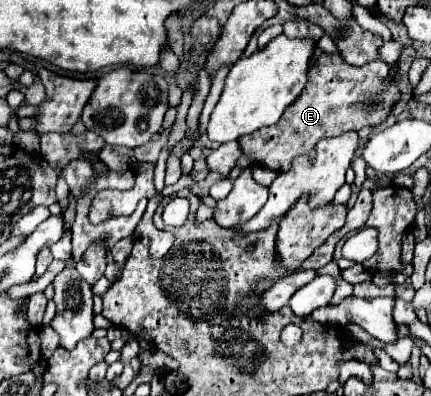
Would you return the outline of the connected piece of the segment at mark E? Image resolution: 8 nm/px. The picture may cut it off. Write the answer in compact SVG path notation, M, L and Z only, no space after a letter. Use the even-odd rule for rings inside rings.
M321 54L307 72L307 86L303 94L283 112L283 118L269 126L241 136L239 144L253 164L265 166L275 172L291 168L293 158L299 154L311 154L315 142L345 132L357 132L365 126L379 128L399 102L401 90L395 80L389 80L389 68L383 60L373 60L363 66L347 64L339 54ZM359 102L359 112L357 112Z

